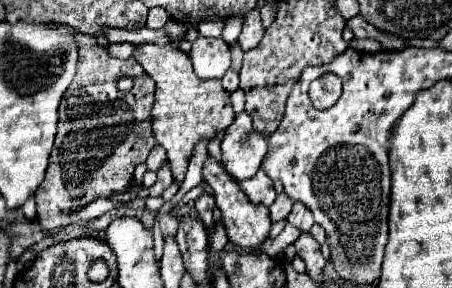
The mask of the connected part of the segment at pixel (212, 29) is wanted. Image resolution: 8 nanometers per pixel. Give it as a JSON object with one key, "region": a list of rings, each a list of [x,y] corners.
{"region":[[[210,19],[210,21],[204,21],[198,25],[200,35],[206,35],[206,37],[220,37],[222,29],[224,29],[224,21],[220,21],[220,19]]]}

